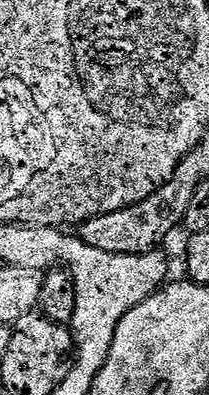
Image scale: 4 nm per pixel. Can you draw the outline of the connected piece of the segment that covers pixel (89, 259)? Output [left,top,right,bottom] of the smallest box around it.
[57,231,169,379]

